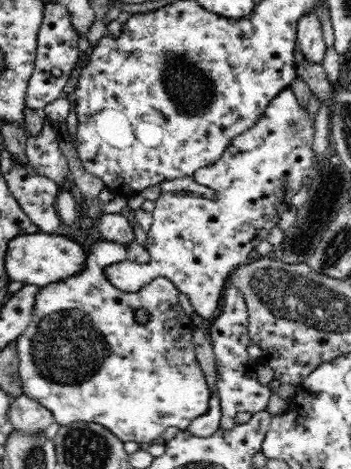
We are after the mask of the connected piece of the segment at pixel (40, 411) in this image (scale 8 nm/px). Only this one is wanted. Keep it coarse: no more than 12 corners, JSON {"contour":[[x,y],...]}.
{"contour":[[24,394],[9,406],[13,430],[42,432],[50,410]]}

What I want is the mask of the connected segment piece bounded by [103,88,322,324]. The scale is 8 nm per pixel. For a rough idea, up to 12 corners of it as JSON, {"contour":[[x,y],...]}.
{"contour":[[291,88],[194,181],[163,191],[148,264],[208,324],[232,270],[310,186],[315,120]]}

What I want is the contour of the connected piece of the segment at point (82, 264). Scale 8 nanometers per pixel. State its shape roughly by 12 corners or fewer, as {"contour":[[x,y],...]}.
{"contour":[[66,236],[10,242],[10,281],[42,288],[86,268],[88,252]]}

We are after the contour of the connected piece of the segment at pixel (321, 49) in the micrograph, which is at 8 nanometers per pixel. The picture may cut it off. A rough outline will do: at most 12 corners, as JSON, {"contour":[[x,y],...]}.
{"contour":[[316,6],[298,24],[297,45],[308,63],[320,63],[326,45]]}

